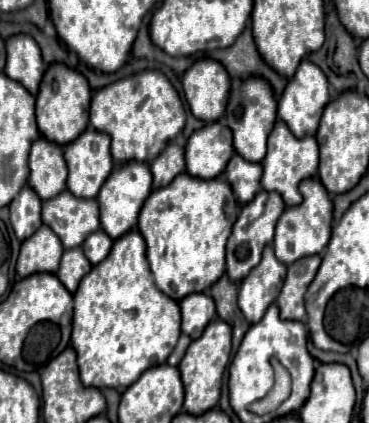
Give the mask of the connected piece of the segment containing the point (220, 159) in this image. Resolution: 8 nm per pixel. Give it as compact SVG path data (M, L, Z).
M209 122L201 130L195 130L185 146L187 172L201 176L203 180L217 178L229 158L233 156L233 136L227 126Z

